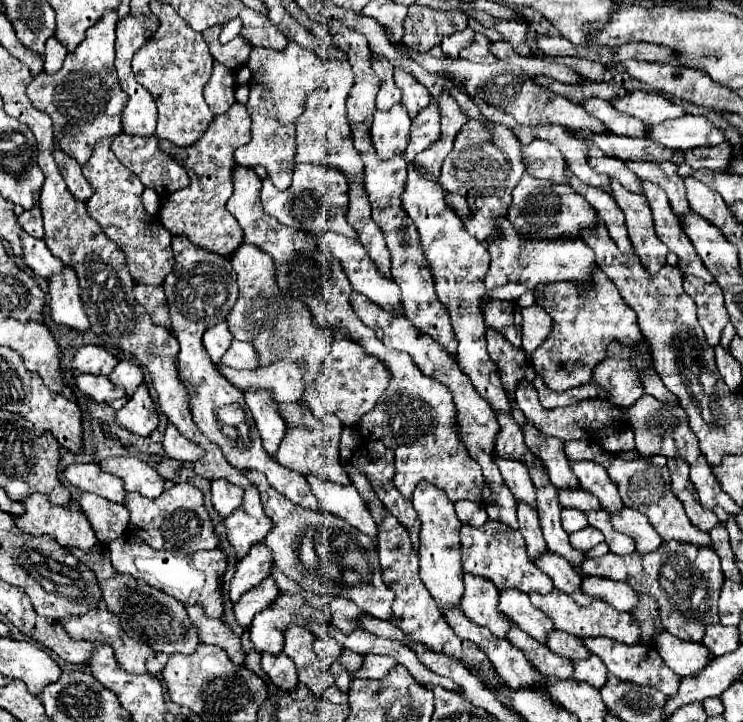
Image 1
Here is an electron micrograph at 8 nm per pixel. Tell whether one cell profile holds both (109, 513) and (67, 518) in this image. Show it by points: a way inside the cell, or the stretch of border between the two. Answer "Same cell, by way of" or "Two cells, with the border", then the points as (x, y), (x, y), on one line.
Two cells, with the border (80, 510), (88, 519), (88, 522), (90, 523), (92, 530), (94, 530), (94, 534), (98, 539), (98, 543)

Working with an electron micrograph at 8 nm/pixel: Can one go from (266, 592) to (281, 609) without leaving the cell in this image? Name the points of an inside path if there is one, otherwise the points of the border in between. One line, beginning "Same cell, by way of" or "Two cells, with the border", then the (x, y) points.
Two cells, with the border (249, 629), (254, 616), (257, 616), (258, 612), (269, 608), (279, 594)

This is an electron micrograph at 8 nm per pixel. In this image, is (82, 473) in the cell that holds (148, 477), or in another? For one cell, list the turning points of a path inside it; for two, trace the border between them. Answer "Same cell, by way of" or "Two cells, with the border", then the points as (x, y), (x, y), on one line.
Two cells, with the border (98, 463), (99, 467), (104, 472), (107, 472), (108, 474), (113, 474), (114, 476), (120, 478), (127, 492)

